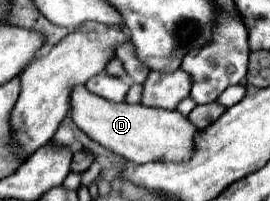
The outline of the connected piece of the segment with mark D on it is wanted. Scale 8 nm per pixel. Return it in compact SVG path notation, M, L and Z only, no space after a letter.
M75 86L71 90L69 100L69 116L71 120L95 142L105 146L107 150L123 156L133 164L145 164L153 160L187 160L193 148L193 136L197 128L177 110L163 110L163 108L149 108L143 104L117 104L87 92L85 86Z

